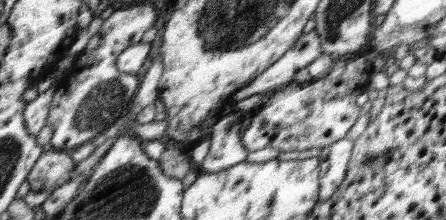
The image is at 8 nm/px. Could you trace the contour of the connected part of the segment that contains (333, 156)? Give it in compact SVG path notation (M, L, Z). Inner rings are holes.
M339 139L333 145L324 147L318 156L320 161L319 201L331 197L347 176L347 168L353 155L354 140Z

